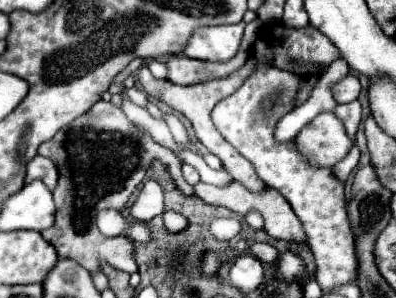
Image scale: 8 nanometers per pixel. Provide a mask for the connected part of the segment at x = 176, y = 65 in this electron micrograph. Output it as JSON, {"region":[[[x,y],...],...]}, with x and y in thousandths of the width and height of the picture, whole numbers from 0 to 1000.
{"region":[[[654,64],[619,84],[619,111],[614,111],[604,171],[578,205],[513,205],[513,198],[477,198],[467,185],[422,191],[417,198],[422,265],[447,285],[487,285],[487,279],[548,265],[548,258],[568,258],[568,252],[598,238],[629,185],[629,158],[644,138],[649,91],[654,91]]]}

